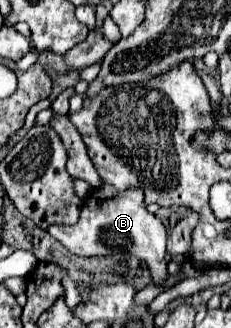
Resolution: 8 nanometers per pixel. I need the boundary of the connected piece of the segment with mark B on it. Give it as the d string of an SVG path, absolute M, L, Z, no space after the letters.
M102 183L94 187L90 195L82 203L80 219L70 227L48 227L48 233L58 239L72 255L78 257L138 257L148 263L152 279L156 283L164 283L168 277L166 271L166 231L160 219L146 209L144 193L140 187L128 187L124 191Z

